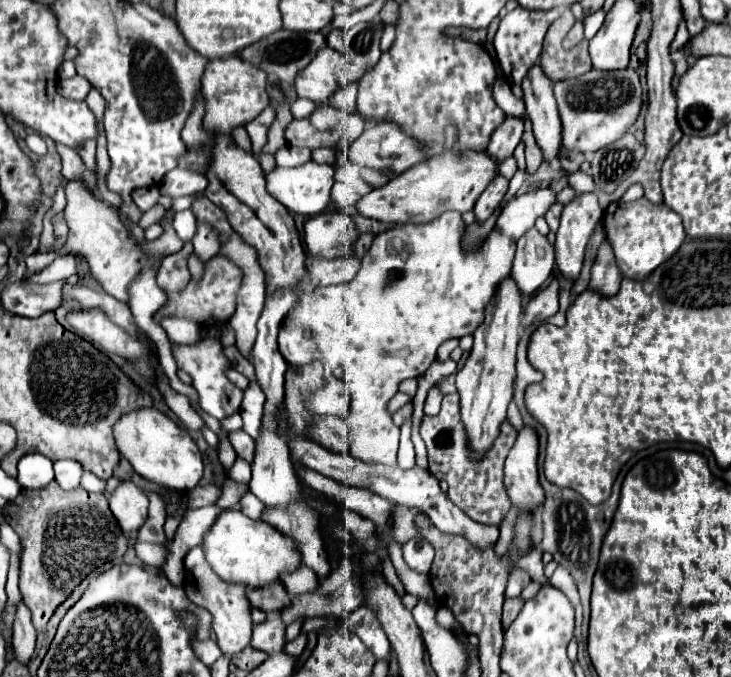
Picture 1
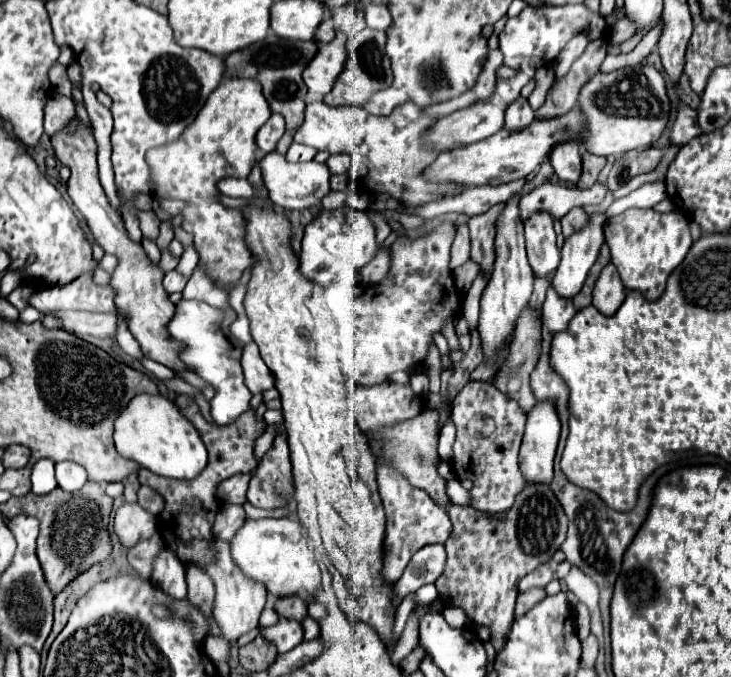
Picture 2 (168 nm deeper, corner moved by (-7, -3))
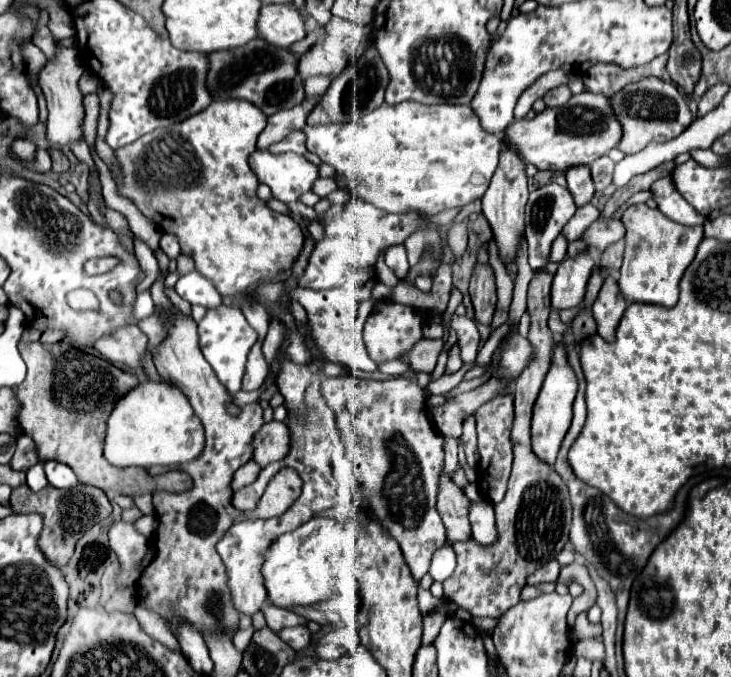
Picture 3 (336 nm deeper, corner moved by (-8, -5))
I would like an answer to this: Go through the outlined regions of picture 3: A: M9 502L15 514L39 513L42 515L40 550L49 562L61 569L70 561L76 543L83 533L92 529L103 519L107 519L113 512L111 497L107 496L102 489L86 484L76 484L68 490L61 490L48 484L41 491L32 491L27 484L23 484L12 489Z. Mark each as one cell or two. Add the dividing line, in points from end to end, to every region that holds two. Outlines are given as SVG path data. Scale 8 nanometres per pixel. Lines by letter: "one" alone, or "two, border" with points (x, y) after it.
A: one

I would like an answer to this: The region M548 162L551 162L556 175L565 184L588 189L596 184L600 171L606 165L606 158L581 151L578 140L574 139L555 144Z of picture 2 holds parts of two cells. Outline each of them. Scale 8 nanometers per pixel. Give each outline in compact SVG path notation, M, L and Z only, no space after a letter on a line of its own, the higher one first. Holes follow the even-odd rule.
M565 140L555 144L548 162L551 162L559 179L564 180L565 184L575 185L582 172L582 154L578 140Z
M581 151L581 154L582 172L575 186L579 189L588 189L596 184L600 171L606 165L606 158L584 151Z

